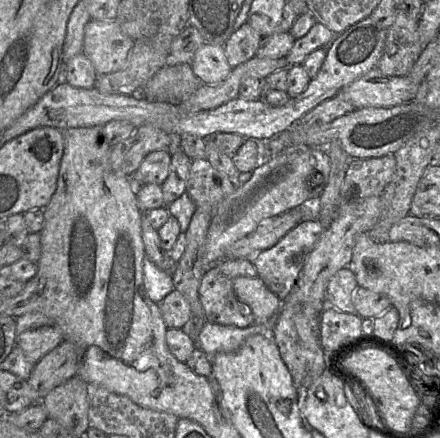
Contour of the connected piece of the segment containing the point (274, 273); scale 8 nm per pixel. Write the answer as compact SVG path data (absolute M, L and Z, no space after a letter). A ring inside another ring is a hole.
M316 219L301 221L273 247L252 257L251 262L255 266L258 276L281 301L285 300L296 284L309 253L314 248L325 227L325 224Z

